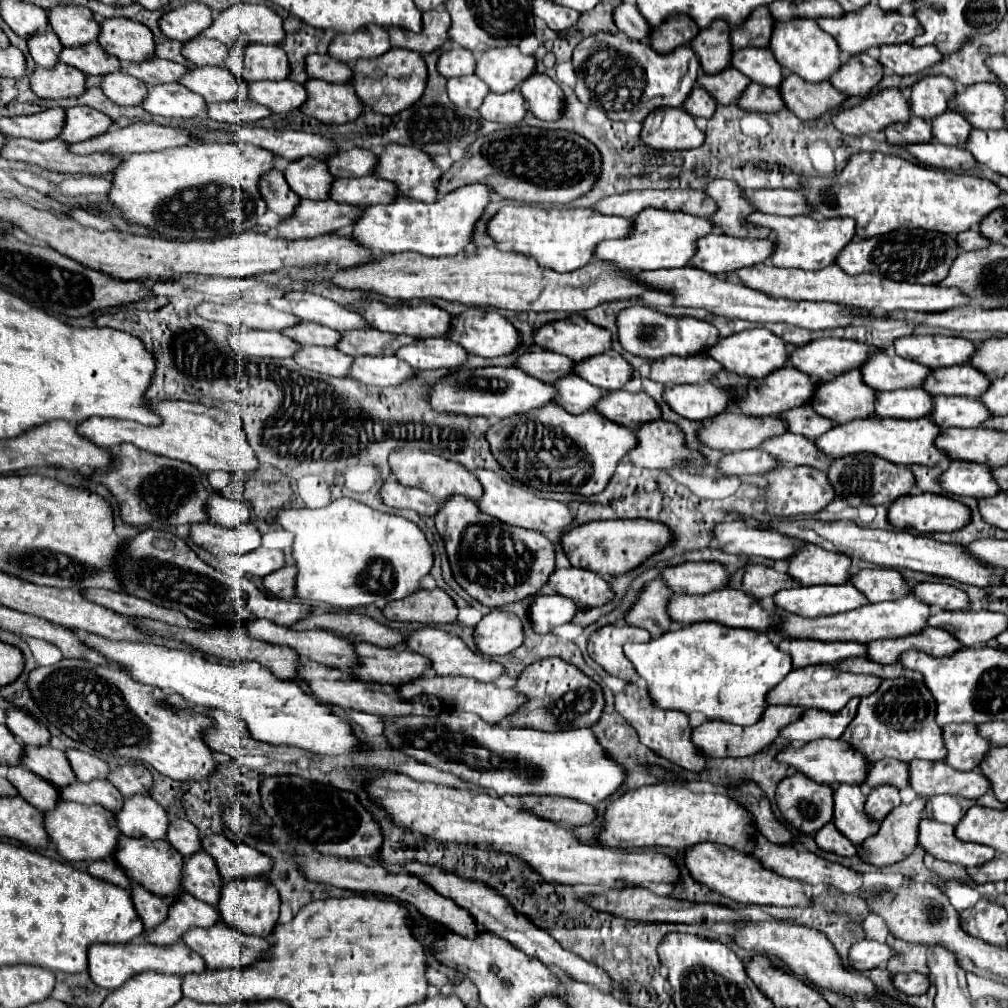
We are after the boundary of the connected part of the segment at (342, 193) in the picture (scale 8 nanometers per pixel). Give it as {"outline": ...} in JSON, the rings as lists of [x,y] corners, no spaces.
{"outline":[[[377,176],[363,178],[337,178],[331,188],[331,198],[341,204],[353,206],[371,206],[395,202],[399,188],[393,182],[387,182]]]}

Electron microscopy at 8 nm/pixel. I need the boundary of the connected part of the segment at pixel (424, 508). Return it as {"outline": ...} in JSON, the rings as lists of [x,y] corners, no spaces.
{"outline":[[[393,478],[385,480],[381,488],[381,498],[391,508],[409,508],[421,516],[435,516],[441,508],[441,504],[435,498],[431,498],[431,494],[417,488],[403,486]]]}

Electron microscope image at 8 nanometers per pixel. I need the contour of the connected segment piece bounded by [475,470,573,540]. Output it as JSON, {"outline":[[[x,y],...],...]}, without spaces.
{"outline":[[[475,470],[475,476],[481,480],[483,490],[485,490],[483,498],[477,500],[479,508],[485,514],[495,516],[495,518],[499,518],[501,522],[505,522],[509,526],[521,526],[521,528],[529,528],[529,530],[539,530],[541,534],[545,534],[547,538],[553,540],[563,530],[567,530],[569,524],[573,522],[573,514],[571,514],[569,506],[563,504],[563,502],[539,498],[533,492],[529,492],[529,490],[525,490],[521,486],[515,486],[511,482],[507,482],[505,478],[501,478],[499,474],[495,474],[491,470]]]}

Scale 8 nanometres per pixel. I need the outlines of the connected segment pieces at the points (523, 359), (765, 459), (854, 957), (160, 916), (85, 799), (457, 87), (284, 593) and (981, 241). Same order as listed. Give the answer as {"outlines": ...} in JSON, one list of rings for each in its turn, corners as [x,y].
{"outlines":[[[[525,352],[517,356],[513,366],[549,384],[573,370],[573,362],[567,356],[555,352]]],[[[741,450],[741,452],[727,452],[719,462],[717,468],[727,476],[743,476],[743,474],[767,474],[773,470],[777,462],[763,450]]],[[[859,940],[851,950],[849,950],[849,964],[863,972],[871,968],[879,968],[881,962],[887,962],[893,958],[897,952],[885,944],[885,942],[873,942],[873,940]]],[[[131,882],[129,892],[131,892],[131,900],[133,900],[137,914],[145,924],[145,930],[155,928],[159,922],[163,922],[167,918],[169,904],[163,898],[151,894],[149,890],[143,890],[143,886],[139,886],[135,882]]],[[[95,780],[95,782],[73,782],[71,786],[59,788],[59,796],[63,800],[79,802],[79,804],[101,804],[107,810],[119,810],[123,796],[109,780]]],[[[475,74],[463,76],[463,78],[449,78],[447,80],[447,94],[451,102],[459,108],[479,108],[483,98],[489,94],[487,84],[483,84]]],[[[287,564],[285,568],[265,576],[263,582],[265,582],[265,588],[277,598],[289,600],[297,596],[295,594],[295,564]]],[[[965,230],[957,236],[957,242],[963,250],[981,250],[983,246],[989,246],[991,240],[983,238],[983,234],[979,230]]]]}

